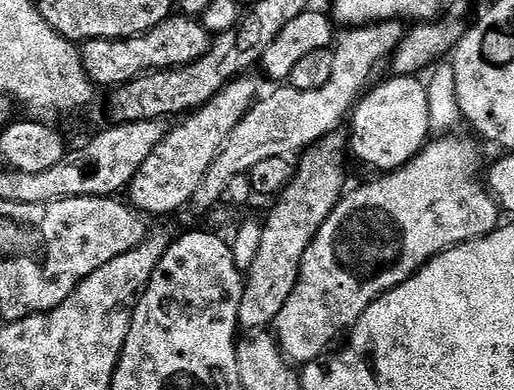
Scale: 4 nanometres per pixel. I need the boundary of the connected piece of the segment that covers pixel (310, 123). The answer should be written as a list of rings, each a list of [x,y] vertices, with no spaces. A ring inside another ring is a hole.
[[[393,21],[345,30],[344,36],[341,39],[339,36],[334,43],[334,74],[326,85],[322,85],[322,89],[303,91],[280,85],[272,89],[276,91],[268,96],[265,94],[257,98],[246,117],[242,117],[242,121],[234,125],[230,137],[226,137],[214,165],[210,165],[206,173],[203,185],[194,193],[191,206],[205,213],[211,212],[220,203],[226,184],[233,177],[249,174],[256,165],[270,158],[295,156],[312,147],[319,139],[333,134],[339,128],[336,126],[349,118],[350,112],[369,90],[376,66],[383,59],[385,62],[404,39],[404,26],[403,22]]]

